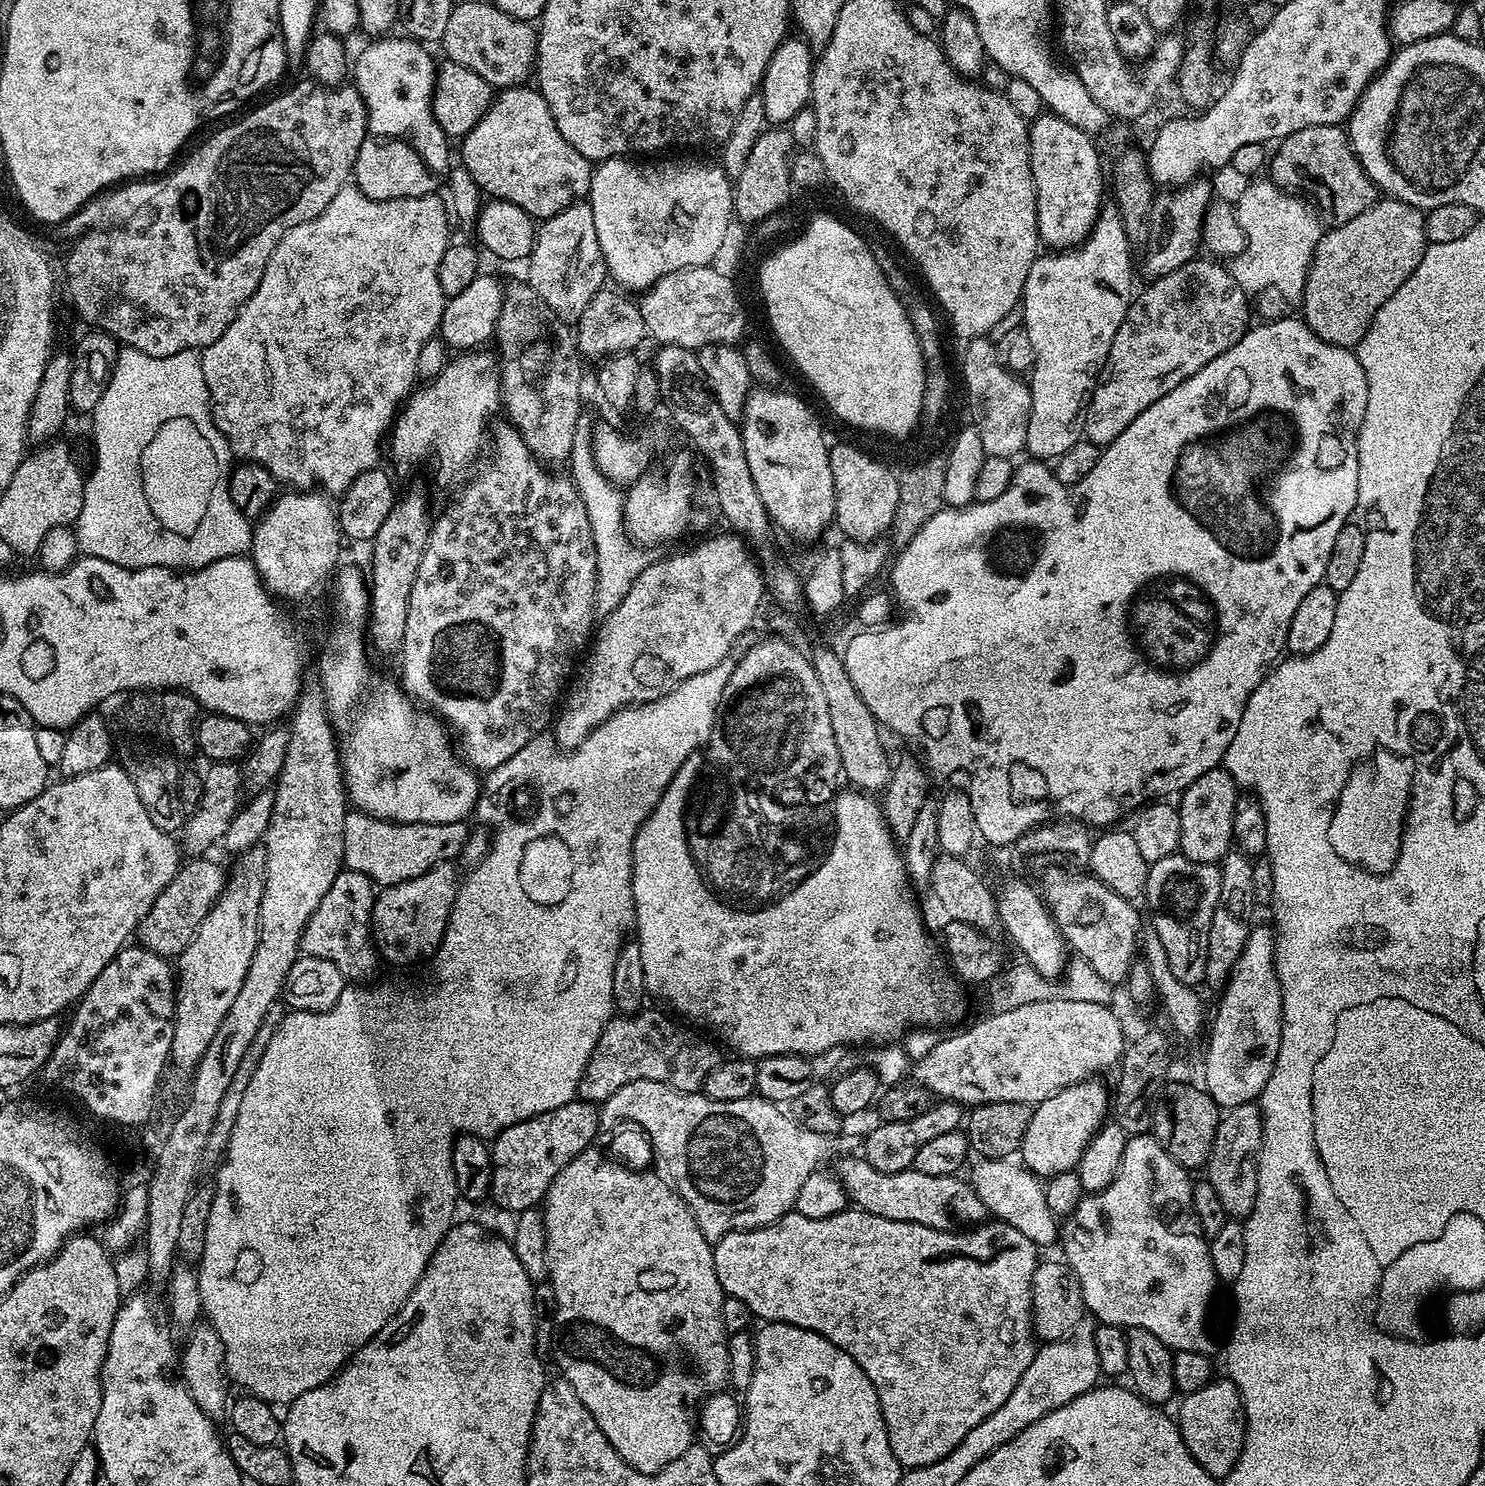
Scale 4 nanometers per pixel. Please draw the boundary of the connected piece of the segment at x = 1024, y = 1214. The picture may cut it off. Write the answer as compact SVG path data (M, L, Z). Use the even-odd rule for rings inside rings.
M983 1158L971 1165L970 1183L978 1198L986 1205L989 1213L999 1223L1014 1226L1014 1230L1022 1230L1026 1238L1035 1244L1037 1249L1044 1250L1058 1240L1058 1218L1050 1214L1050 1206L1046 1202L1044 1184L1041 1177L1035 1176L1029 1168L1015 1159L985 1160Z

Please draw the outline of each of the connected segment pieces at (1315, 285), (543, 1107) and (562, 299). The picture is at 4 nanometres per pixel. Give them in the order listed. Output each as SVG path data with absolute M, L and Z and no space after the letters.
M1380 198L1358 218L1329 227L1312 255L1304 283L1304 313L1308 328L1334 346L1355 349L1374 314L1414 274L1429 242L1424 233L1425 213L1395 198Z
M739 647L732 648L730 654L726 658L722 658L722 662L718 662L718 666L714 666L710 670L702 670L702 674L694 674L690 678L686 678L686 682L682 682L674 690L670 690L670 694L666 694L657 700L651 700L648 704L638 704L631 708L623 708L621 712L615 712L606 723L597 726L574 749L562 750L560 745L556 743L555 735L551 731L539 732L537 736L530 738L530 742L526 742L526 746L522 746L522 750L518 750L518 754L514 754L514 758L510 758L510 762L492 769L491 772L483 777L482 795L476 802L477 813L510 811L512 808L512 795L519 788L528 788L531 784L532 792L536 795L536 809L533 810L532 816L526 817L525 820L502 821L497 826L496 833L494 831L491 833L490 847L483 860L471 869L473 872L465 880L463 877L459 881L456 890L456 901L446 926L446 934L442 938L440 948L434 957L434 963L436 963L436 985L433 986L432 992L400 993L398 989L391 988L388 984L380 984L377 988L345 986L338 998L338 1002L334 1002L334 1006L330 1006L328 1010L322 1010L321 1012L295 1010L296 1012L291 1013L289 1011L285 1015L284 1020L275 1030L272 1039L270 1039L270 1044L266 1047L266 1052L262 1056L261 1062L258 1063L258 1068L250 1080L250 1086L247 1087L246 1094L242 1094L242 1104L238 1106L238 1118L234 1118L234 1128L228 1139L228 1147L222 1153L224 1161L221 1162L220 1169L216 1172L216 1181L214 1181L216 1193L210 1206L210 1218L206 1222L206 1242L202 1250L202 1258L198 1262L203 1315L206 1317L207 1323L212 1325L212 1328L216 1331L218 1338L222 1342L224 1347L224 1366L231 1383L235 1387L237 1384L238 1387L244 1388L240 1390L243 1390L247 1395L257 1396L258 1399L266 1401L267 1404L287 1406L292 1401L297 1400L302 1394L306 1394L306 1390L314 1390L314 1386L322 1386L328 1383L352 1359L352 1353L362 1346L366 1346L366 1342L370 1342L370 1338L374 1338L374 1334L378 1334L378 1330L382 1330L382 1326L386 1326L388 1319L394 1314L398 1314L398 1310L406 1302L406 1298L410 1298L414 1286L422 1278L422 1274L426 1270L430 1258L438 1250L442 1238L452 1229L453 1223L457 1219L456 1200L458 1201L456 1179L452 1169L452 1147L457 1136L463 1134L481 1138L494 1138L502 1130L506 1130L518 1122L529 1120L538 1114L546 1114L550 1110L558 1110L558 1106L566 1106L566 1102L577 1099L578 1082L586 1070L586 1062L590 1062L590 1054L594 1050L602 1030L608 1025L609 1020L614 1015L614 1005L612 1003L612 995L614 994L614 962L618 958L618 950L621 944L626 939L624 927L627 924L629 927L636 919L634 890L632 889L632 843L638 834L638 830L644 825L646 818L654 810L656 803L659 802L660 790L667 783L672 772L677 769L680 760L683 760L684 756L687 756L688 752L691 752L692 748L696 747L696 744L711 740L717 731L722 694L726 690L726 682L730 682L730 676L734 674L736 663L739 662L741 655L742 652Z
M577 202L547 217L539 225L526 267L526 283L536 291L538 298L542 298L545 306L565 322L579 320L582 310L590 306L590 298L594 298L594 294L598 294L609 279L608 267L602 258L602 246L598 246L598 230L594 230L591 204Z

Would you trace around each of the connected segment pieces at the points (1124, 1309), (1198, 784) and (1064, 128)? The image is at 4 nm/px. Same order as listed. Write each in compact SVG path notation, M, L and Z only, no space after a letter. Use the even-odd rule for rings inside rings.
M1132 1134L1122 1150L1118 1174L1108 1188L1085 1195L1082 1202L1062 1224L1063 1259L1080 1283L1085 1309L1099 1323L1116 1324L1125 1330L1150 1330L1154 1338L1173 1350L1211 1349L1212 1340L1204 1329L1208 1320L1208 1303L1216 1292L1216 1271L1210 1262L1209 1241L1199 1231L1175 1232L1184 1220L1191 1221L1192 1185L1189 1169L1184 1168L1151 1134Z
M1217 766L1206 770L1206 774L1202 774L1202 778L1198 778L1194 782L1190 782L1190 786L1185 788L1178 796L1178 807L1180 809L1180 821L1182 822L1182 834L1180 835L1180 847L1178 849L1179 855L1190 858L1190 862L1206 862L1207 864L1220 864L1224 856L1233 851L1234 841L1232 839L1232 831L1234 830L1234 810L1236 809L1236 797L1238 795L1238 786L1234 782L1234 778L1222 766Z
M1041 114L1028 125L1030 142L1030 170L1036 183L1036 209L1041 241L1049 249L1067 250L1081 244L1092 233L1096 217L1100 215L1104 192L1106 196L1106 172L1100 169L1100 156L1089 133L1070 126L1061 116Z

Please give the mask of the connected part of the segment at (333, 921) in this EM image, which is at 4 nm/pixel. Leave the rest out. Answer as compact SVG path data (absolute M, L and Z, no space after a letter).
M341 870L334 878L334 886L326 890L318 910L304 927L300 936L300 950L303 955L326 958L342 970L349 981L364 982L376 968L378 953L372 939L372 908L376 905L377 889L366 874Z

